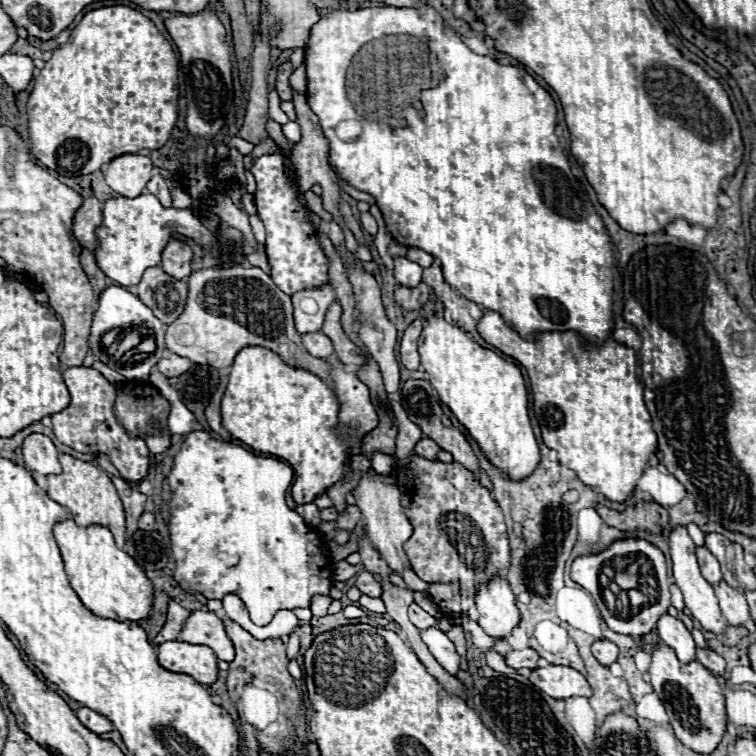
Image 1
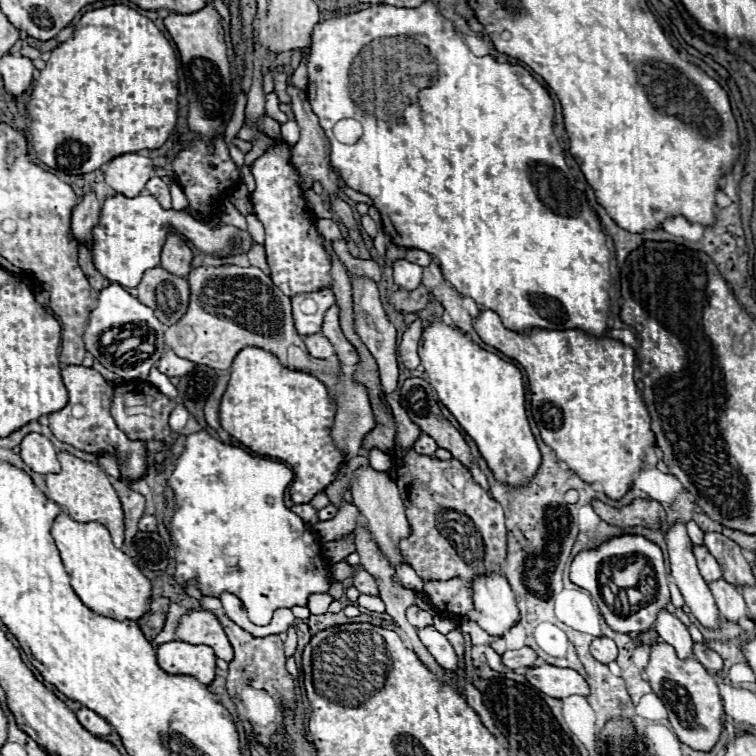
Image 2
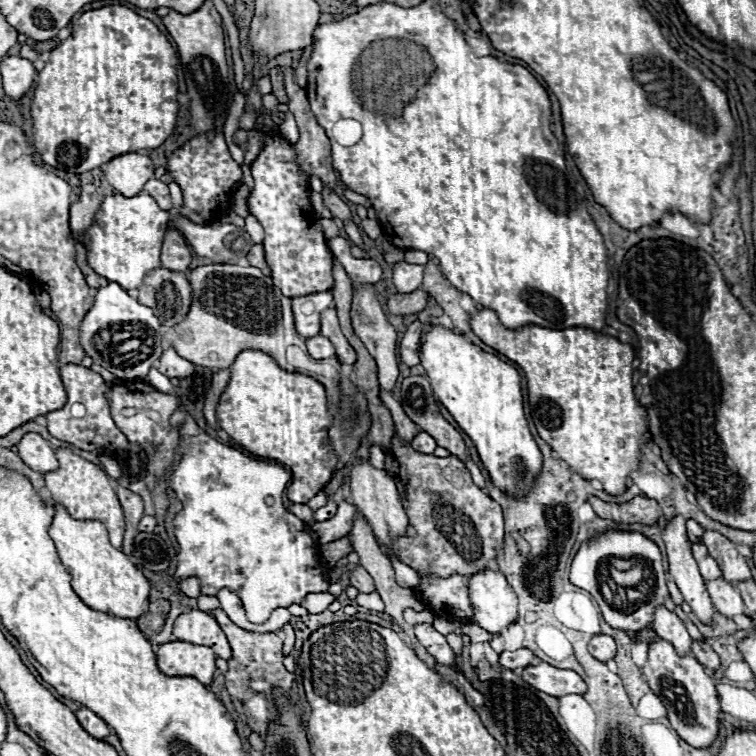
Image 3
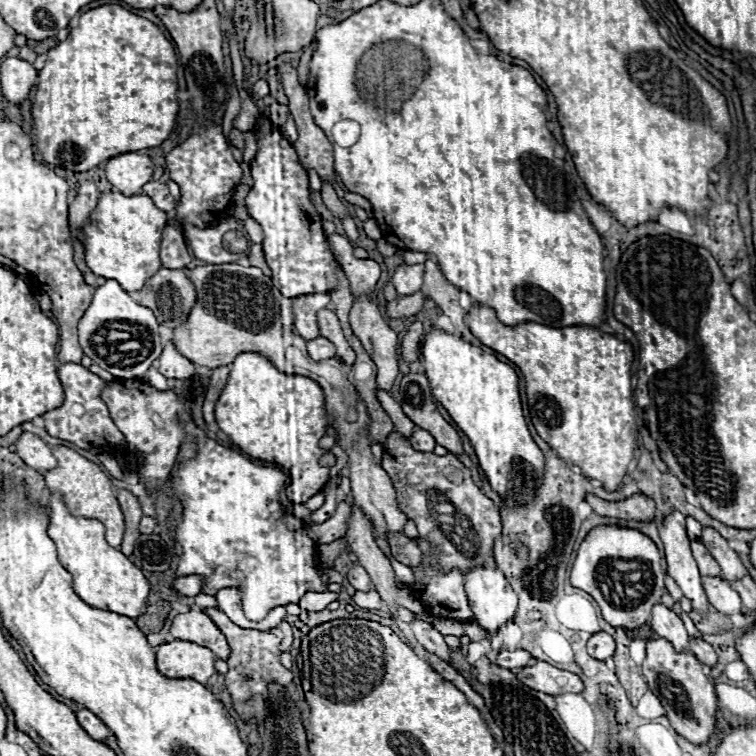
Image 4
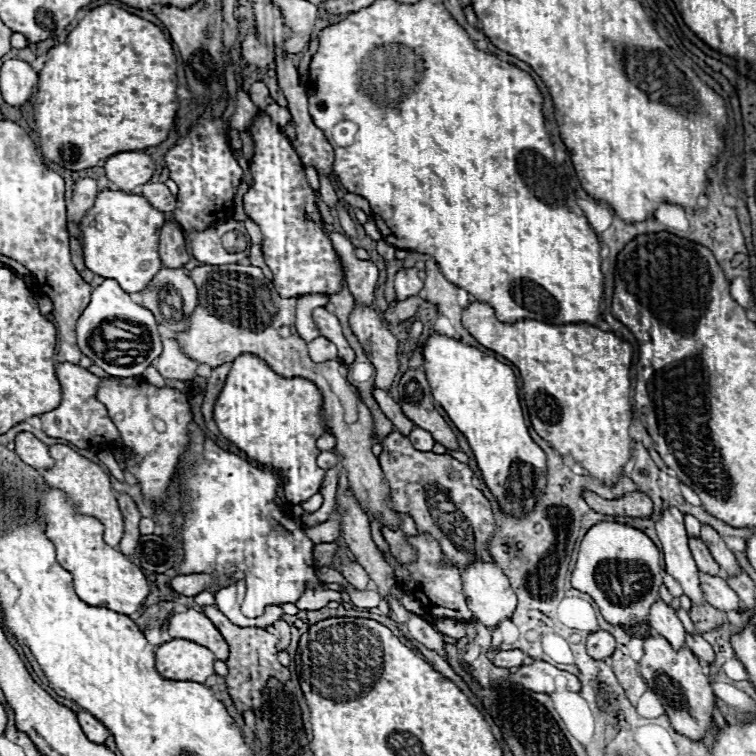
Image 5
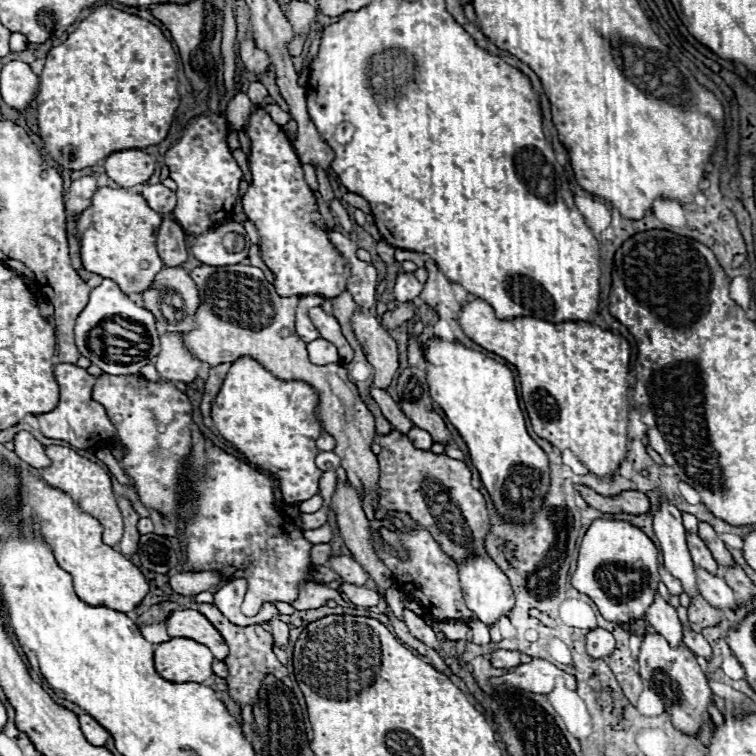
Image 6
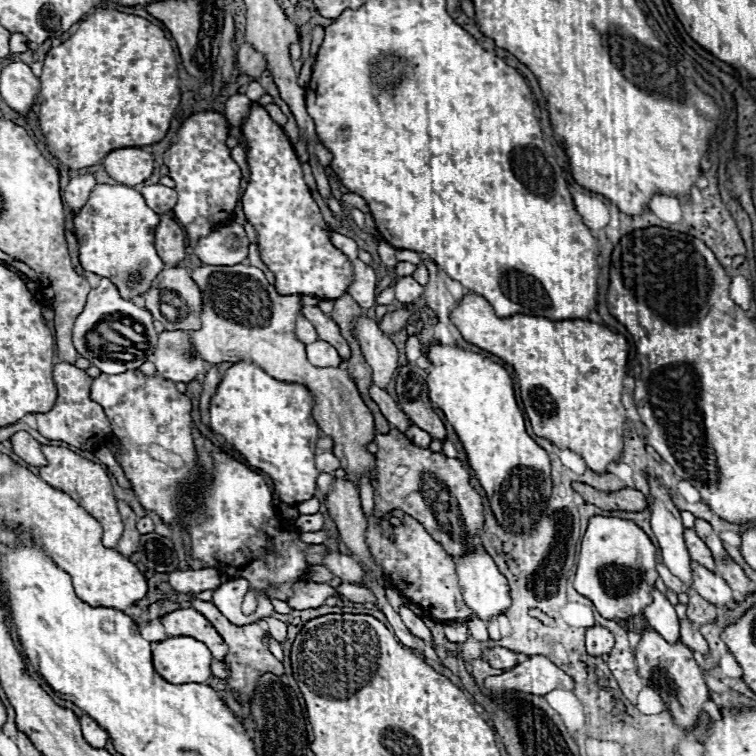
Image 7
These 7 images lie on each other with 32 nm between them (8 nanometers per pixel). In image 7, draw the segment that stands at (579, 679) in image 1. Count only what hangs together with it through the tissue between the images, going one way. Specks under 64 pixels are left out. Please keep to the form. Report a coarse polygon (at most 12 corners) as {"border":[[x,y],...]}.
{"border":[[544,656],[486,678],[494,694],[544,696],[574,680]]}

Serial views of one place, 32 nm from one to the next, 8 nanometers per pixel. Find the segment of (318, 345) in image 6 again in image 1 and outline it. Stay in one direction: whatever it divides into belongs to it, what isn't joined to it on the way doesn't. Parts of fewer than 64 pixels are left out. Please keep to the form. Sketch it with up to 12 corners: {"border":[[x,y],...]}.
{"border":[[322,332],[302,334],[302,344],[316,358],[334,352],[332,340]]}

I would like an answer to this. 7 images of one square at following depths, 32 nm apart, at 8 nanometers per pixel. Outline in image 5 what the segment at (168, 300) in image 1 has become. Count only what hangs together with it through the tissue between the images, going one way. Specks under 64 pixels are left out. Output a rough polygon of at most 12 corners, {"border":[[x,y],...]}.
{"border":[[162,268],[142,306],[174,332],[188,328],[196,286],[182,268]]}

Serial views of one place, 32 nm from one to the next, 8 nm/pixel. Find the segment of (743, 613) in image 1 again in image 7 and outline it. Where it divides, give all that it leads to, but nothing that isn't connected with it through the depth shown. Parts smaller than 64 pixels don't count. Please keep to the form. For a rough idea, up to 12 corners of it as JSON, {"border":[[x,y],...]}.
{"border":[[692,562],[694,590],[710,604],[734,602],[724,578]]}

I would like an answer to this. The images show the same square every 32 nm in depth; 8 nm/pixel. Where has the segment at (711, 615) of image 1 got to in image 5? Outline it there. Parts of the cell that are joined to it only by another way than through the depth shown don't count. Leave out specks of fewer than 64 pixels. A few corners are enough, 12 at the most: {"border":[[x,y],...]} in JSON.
{"border":[[670,506],[656,520],[666,572],[692,604],[704,592],[688,548],[684,514]]}

